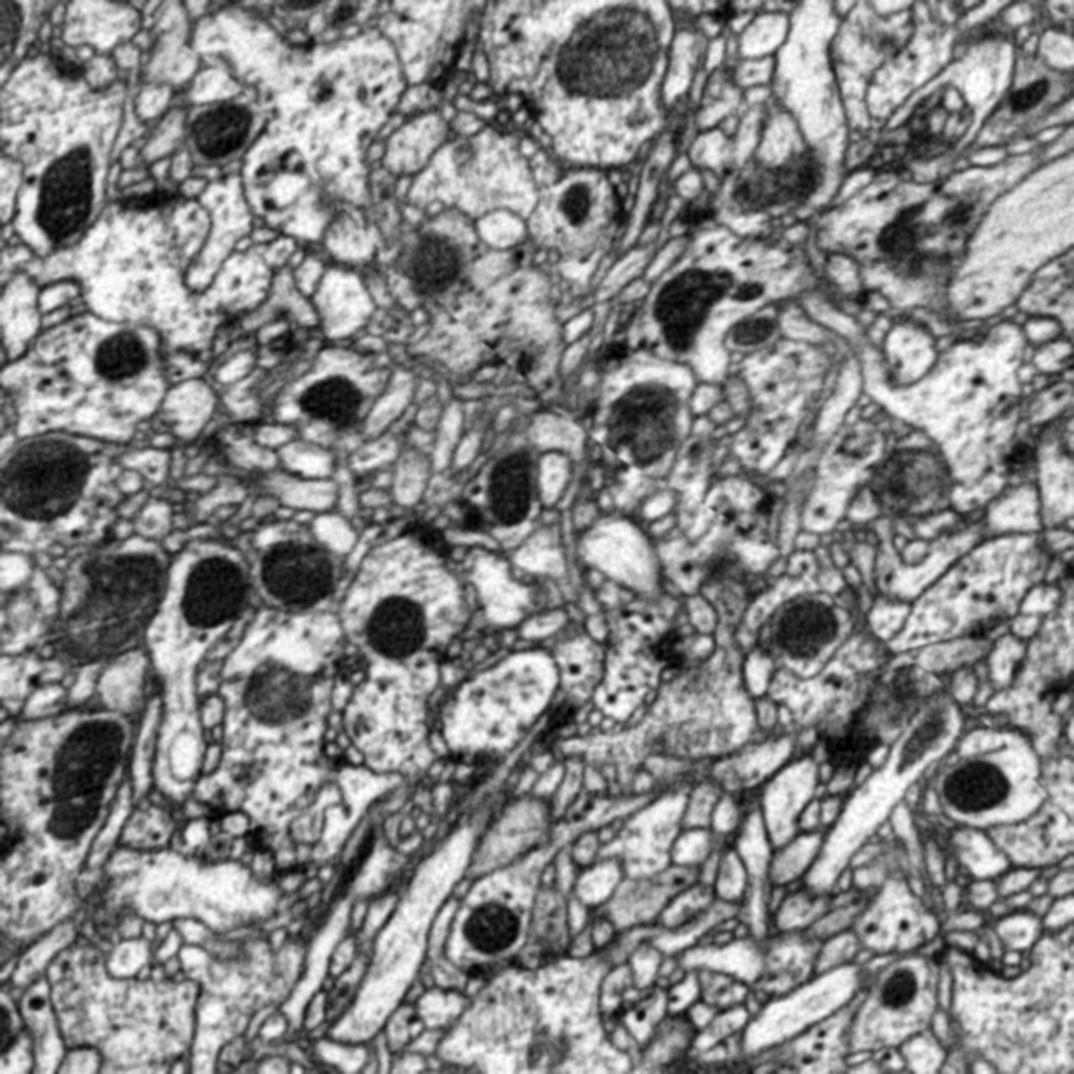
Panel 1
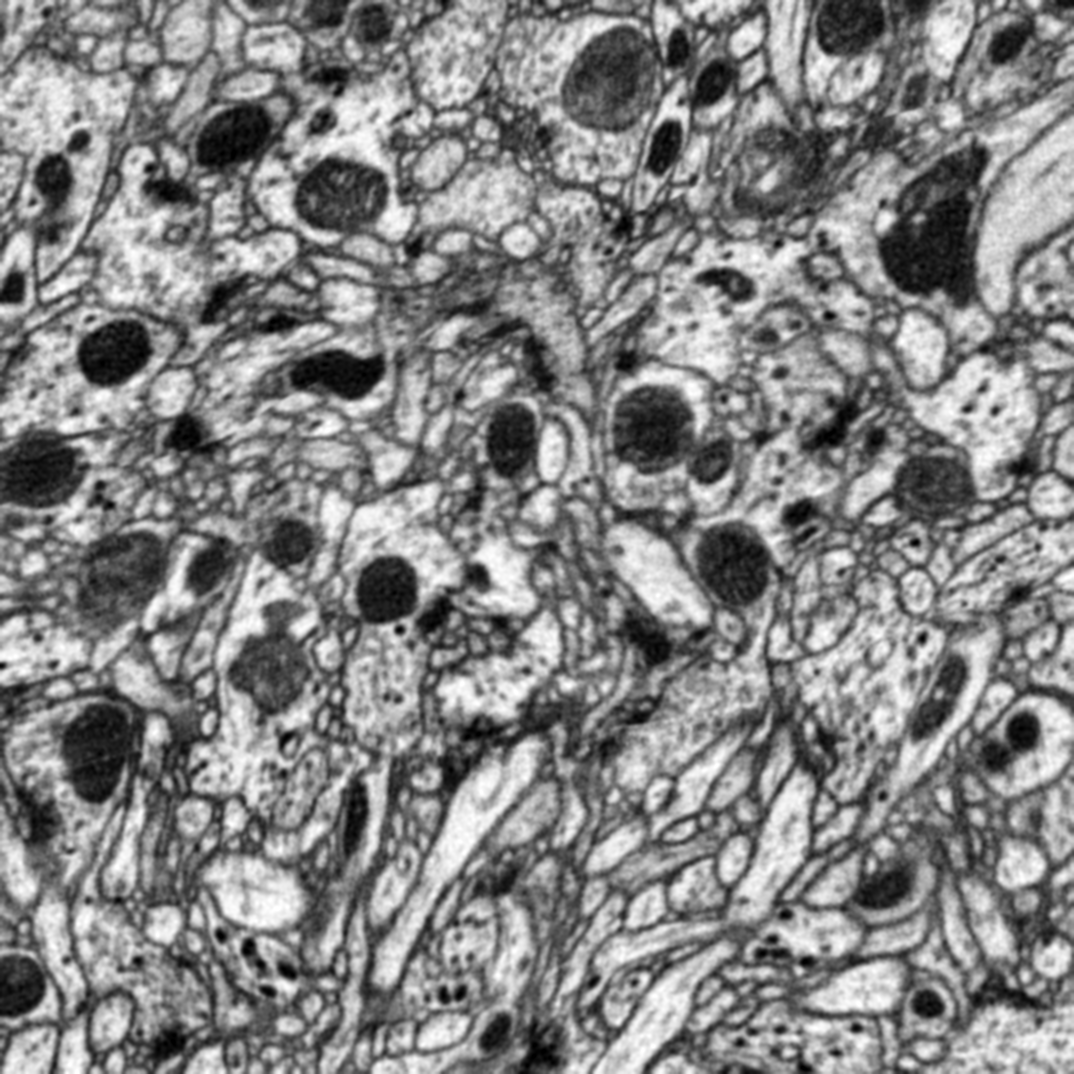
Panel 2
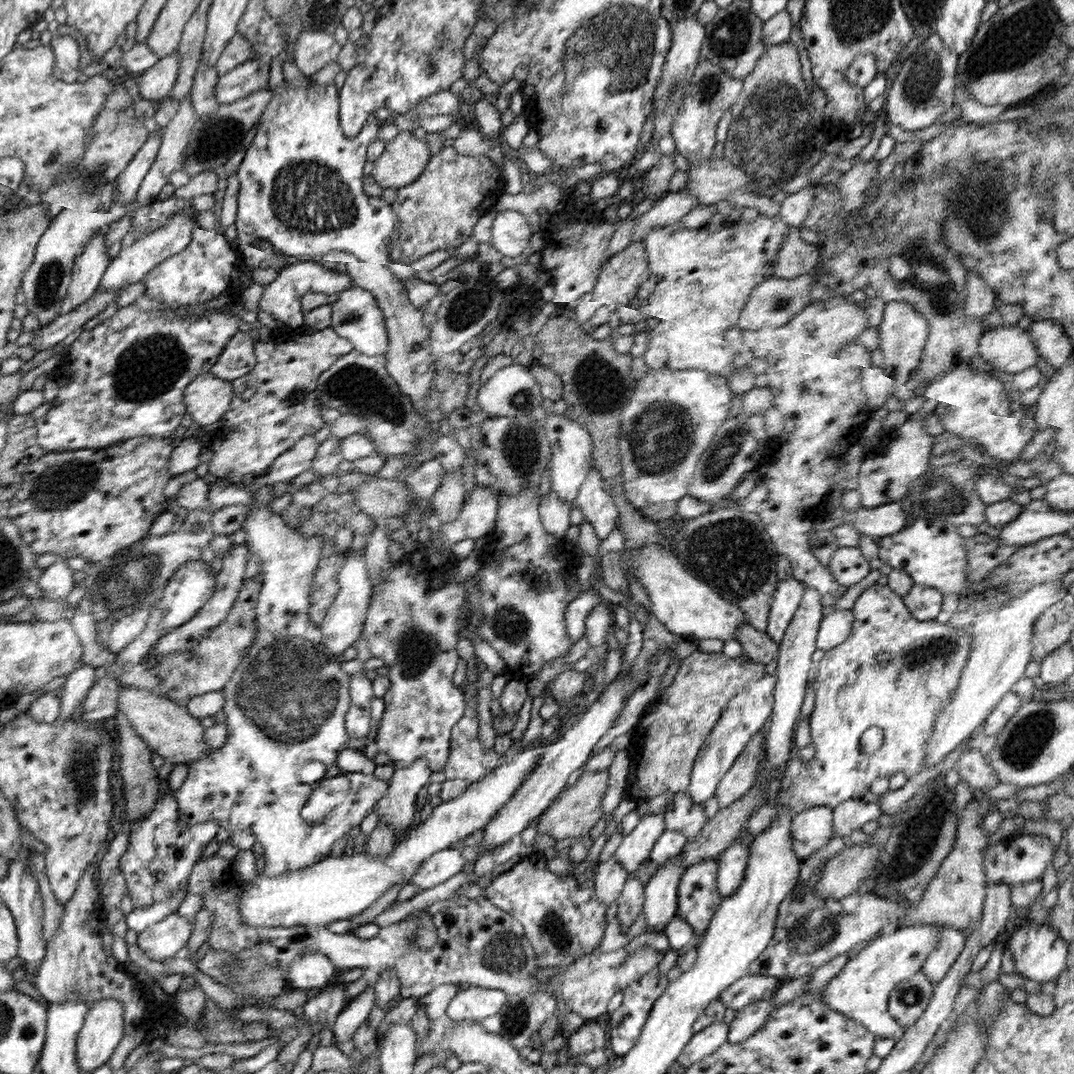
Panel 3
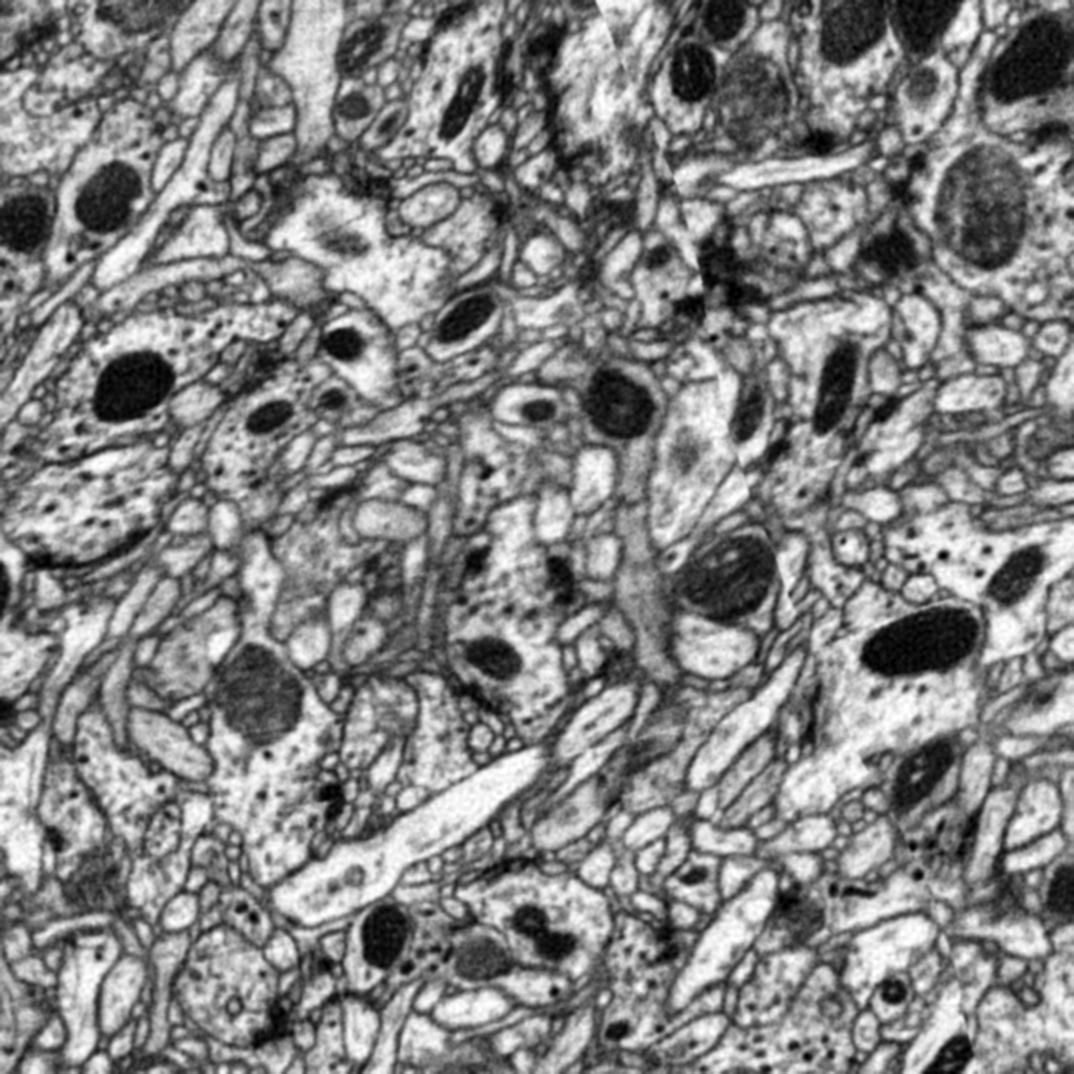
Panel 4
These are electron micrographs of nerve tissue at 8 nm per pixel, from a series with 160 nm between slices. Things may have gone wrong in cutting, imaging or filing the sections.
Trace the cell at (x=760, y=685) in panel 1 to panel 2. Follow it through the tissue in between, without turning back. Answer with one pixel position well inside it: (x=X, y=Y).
(x=780, y=647)

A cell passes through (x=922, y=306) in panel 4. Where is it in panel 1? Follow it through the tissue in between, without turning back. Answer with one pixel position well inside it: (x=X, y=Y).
(x=910, y=349)

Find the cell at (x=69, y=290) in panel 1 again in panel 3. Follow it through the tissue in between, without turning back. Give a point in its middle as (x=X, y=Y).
(x=133, y=263)

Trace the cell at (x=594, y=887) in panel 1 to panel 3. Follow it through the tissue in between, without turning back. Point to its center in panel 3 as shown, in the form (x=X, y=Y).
(x=638, y=847)

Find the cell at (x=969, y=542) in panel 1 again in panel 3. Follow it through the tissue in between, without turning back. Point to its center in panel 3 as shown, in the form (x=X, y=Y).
(x=1039, y=521)

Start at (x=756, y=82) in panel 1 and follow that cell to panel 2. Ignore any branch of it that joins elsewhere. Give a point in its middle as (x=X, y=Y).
(x=751, y=72)

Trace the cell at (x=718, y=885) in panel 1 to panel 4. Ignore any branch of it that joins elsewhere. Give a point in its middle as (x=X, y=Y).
(x=735, y=871)

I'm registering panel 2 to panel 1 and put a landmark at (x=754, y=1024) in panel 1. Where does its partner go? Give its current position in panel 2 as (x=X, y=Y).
(x=750, y=1005)

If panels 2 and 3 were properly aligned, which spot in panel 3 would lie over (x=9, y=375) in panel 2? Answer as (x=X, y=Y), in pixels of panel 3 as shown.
(x=49, y=391)

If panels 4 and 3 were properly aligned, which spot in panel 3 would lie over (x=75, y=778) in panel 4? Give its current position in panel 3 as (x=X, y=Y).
(x=87, y=782)

